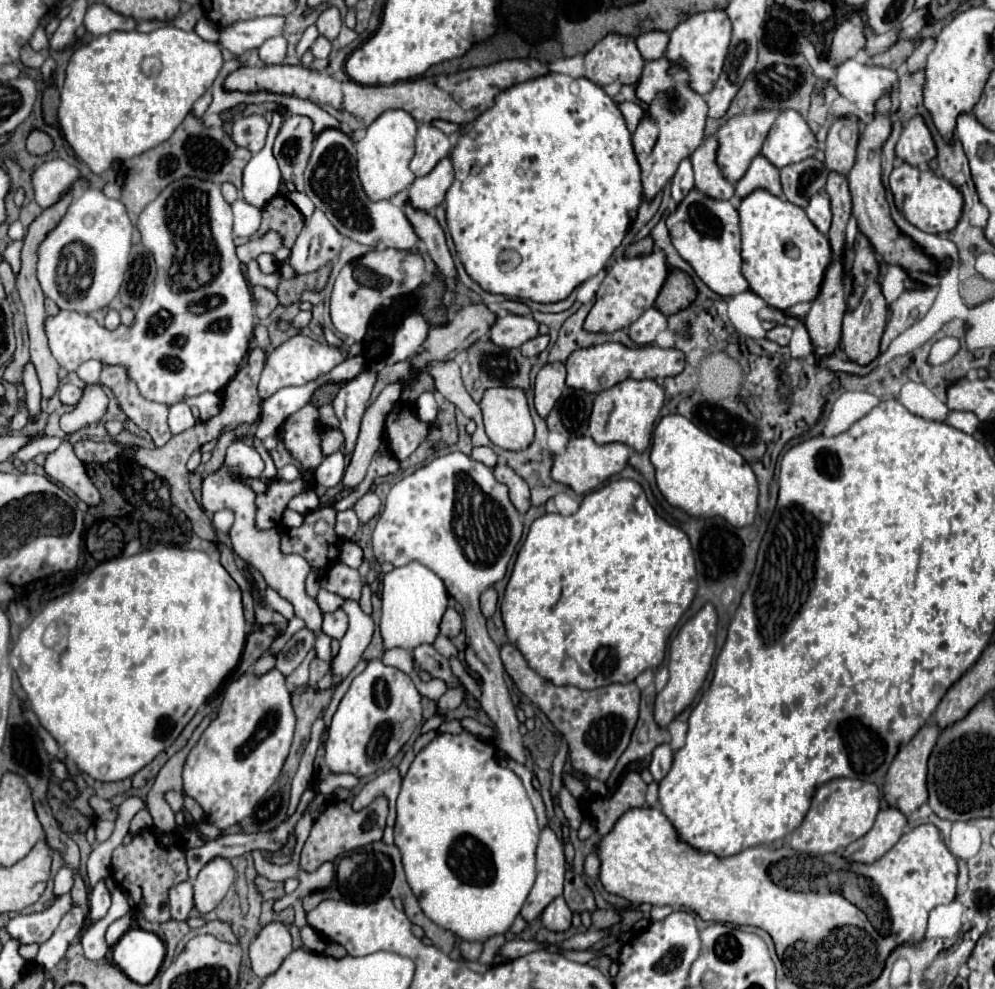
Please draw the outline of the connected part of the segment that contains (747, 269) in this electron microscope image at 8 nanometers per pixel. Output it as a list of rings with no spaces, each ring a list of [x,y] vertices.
[[[755,189],[739,207],[743,275],[749,287],[777,309],[789,309],[801,301],[813,301],[819,293],[823,271],[831,263],[829,239],[811,223],[807,213],[765,189]]]

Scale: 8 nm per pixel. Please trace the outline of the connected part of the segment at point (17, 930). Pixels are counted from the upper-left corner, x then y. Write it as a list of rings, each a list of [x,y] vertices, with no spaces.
[[[61,895],[49,909],[41,913],[31,913],[33,917],[13,917],[7,921],[5,931],[9,933],[11,939],[19,941],[21,945],[31,945],[31,943],[43,943],[47,941],[55,929],[59,927],[61,917],[73,907],[71,895]]]

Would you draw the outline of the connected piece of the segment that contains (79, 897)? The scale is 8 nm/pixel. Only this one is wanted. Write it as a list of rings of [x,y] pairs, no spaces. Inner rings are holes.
[[[75,875],[75,885],[71,889],[71,895],[73,895],[73,903],[85,907],[87,905],[87,891],[85,891],[85,883],[81,879],[81,875]]]

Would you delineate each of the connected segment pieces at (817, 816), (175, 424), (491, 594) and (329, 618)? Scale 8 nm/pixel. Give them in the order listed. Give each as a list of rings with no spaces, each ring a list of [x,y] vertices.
[[[831,779],[821,785],[811,801],[811,809],[807,811],[803,823],[791,833],[789,845],[797,851],[825,855],[845,849],[855,839],[863,837],[871,827],[879,813],[879,789],[873,783],[861,779]]]
[[[185,403],[171,405],[171,409],[169,409],[169,427],[171,427],[173,435],[183,433],[185,429],[189,429],[193,425],[195,425],[195,417],[193,417],[189,405],[185,405]]]
[[[489,587],[483,595],[481,595],[481,613],[485,617],[491,617],[497,609],[497,593],[493,587]]]
[[[337,609],[333,613],[325,613],[321,631],[325,635],[329,635],[331,639],[341,639],[347,631],[347,613],[343,609]]]

